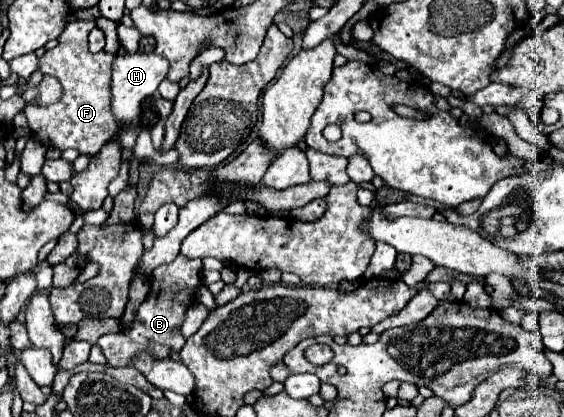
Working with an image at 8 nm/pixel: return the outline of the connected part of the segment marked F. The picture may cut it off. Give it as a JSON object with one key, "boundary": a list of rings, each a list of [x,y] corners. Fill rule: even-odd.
{"boundary":[[[76,20],[76,22],[66,24],[64,32],[58,38],[58,46],[54,50],[46,50],[44,56],[38,58],[38,70],[42,74],[56,76],[64,88],[64,94],[62,94],[60,102],[48,106],[48,108],[26,108],[24,110],[28,124],[30,124],[30,130],[32,130],[32,136],[38,142],[42,142],[44,146],[60,148],[60,150],[76,148],[80,154],[92,154],[92,156],[96,152],[100,152],[100,148],[108,140],[112,140],[118,132],[118,126],[116,126],[114,116],[110,112],[110,68],[112,68],[114,56],[106,54],[106,52],[92,54],[88,50],[88,34],[90,34],[90,28],[94,28],[94,26],[96,26],[94,20]]]}

